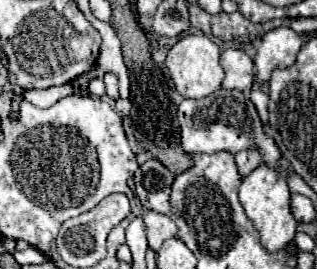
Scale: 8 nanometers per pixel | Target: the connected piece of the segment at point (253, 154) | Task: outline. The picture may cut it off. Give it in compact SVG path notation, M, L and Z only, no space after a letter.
M242 150L236 154L236 166L238 166L240 178L246 178L260 164L262 164L262 156L258 150Z

